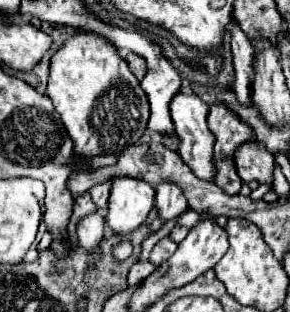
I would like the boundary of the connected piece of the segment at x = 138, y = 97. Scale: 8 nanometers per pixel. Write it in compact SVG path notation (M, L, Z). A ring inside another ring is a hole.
M77 29L51 57L47 95L51 97L55 109L61 115L61 121L75 143L75 155L93 157L93 155L117 155L125 147L137 143L145 133L145 123L149 119L149 99L141 89L137 77L129 71L129 65L123 57L117 55L117 47L103 35Z

